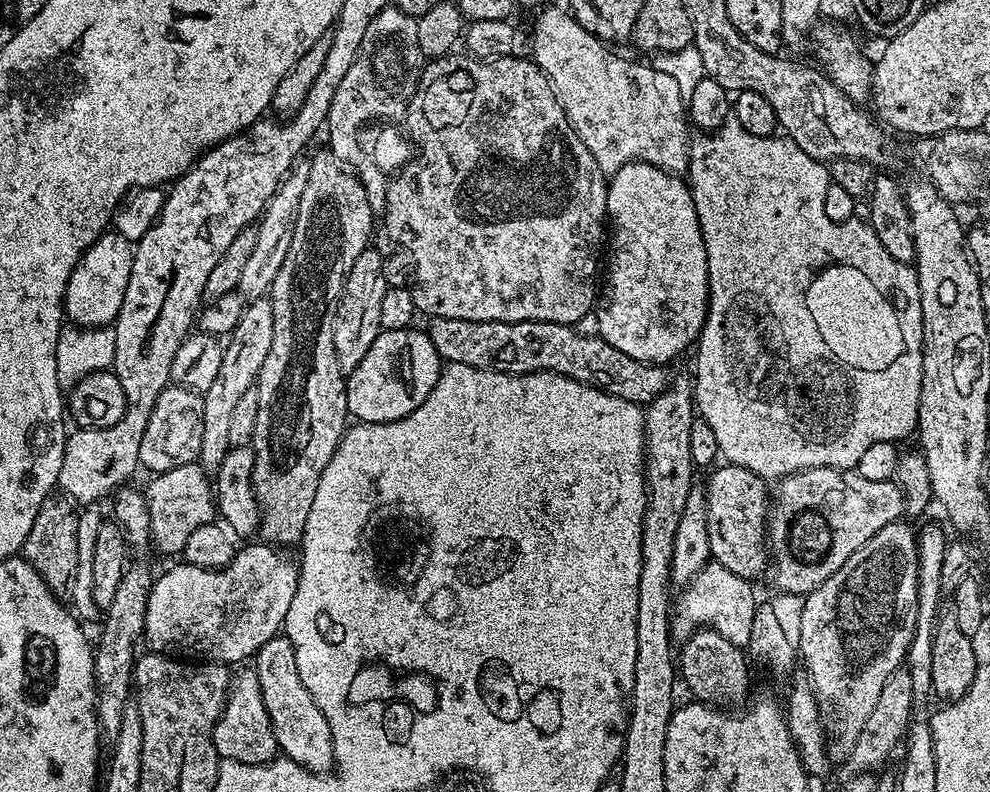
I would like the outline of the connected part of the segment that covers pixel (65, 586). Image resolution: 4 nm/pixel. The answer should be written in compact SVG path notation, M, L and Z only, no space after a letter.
M49 498L38 510L30 534L22 549L23 559L27 560L34 570L46 582L46 586L62 602L71 601L74 594L74 582L78 582L78 522L80 521L73 501L67 498Z

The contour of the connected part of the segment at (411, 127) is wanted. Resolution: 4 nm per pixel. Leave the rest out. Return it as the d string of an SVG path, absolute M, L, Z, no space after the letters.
M449 54L438 58L437 60L428 60L425 63L421 73L420 81L416 87L416 92L412 95L411 102L408 103L408 111L404 113L402 120L406 125L408 123L408 136L416 143L416 157L409 159L404 167L399 169L387 181L384 189L384 206L382 215L384 215L384 228L388 231L388 236L396 244L401 244L406 251L412 255L412 260L416 263L416 284L411 285L412 297L416 303L417 313L423 314L425 317L441 316L442 318L462 318L470 322L530 322L537 320L538 322L554 322L555 324L579 325L579 320L593 308L598 300L598 272L596 276L596 263L602 260L602 245L606 240L606 217L608 215L608 180L606 174L598 166L598 162L594 162L594 154L590 154L590 150L586 150L586 146L582 142L582 138L578 138L578 134L570 126L570 122L566 118L566 114L562 110L562 106L558 102L558 98L554 94L554 90L550 86L550 82L546 78L546 74L542 74L542 70L536 65L535 60L525 58L523 60L519 54L511 56L497 56L491 60L477 60L474 56L467 54Z

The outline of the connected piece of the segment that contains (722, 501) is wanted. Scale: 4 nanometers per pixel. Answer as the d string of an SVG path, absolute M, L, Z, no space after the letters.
M725 463L723 467L717 467L706 483L712 560L726 566L726 570L738 574L743 580L751 581L752 576L760 576L764 571L765 575L770 568L770 552L766 547L770 488L767 488L769 485L763 477L742 466Z

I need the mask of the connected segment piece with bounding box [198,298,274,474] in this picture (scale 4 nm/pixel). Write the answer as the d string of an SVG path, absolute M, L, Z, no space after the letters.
M261 298L245 303L242 318L238 318L238 326L234 326L232 335L227 337L222 354L222 366L218 369L218 378L214 378L210 390L203 392L204 409L202 410L202 446L200 447L199 465L209 474L214 474L218 466L222 466L222 458L226 458L230 444L230 417L234 415L236 403L246 394L246 390L254 387L257 376L262 370L262 362L266 362L266 354L270 354L270 341L274 339L274 310L272 301Z

